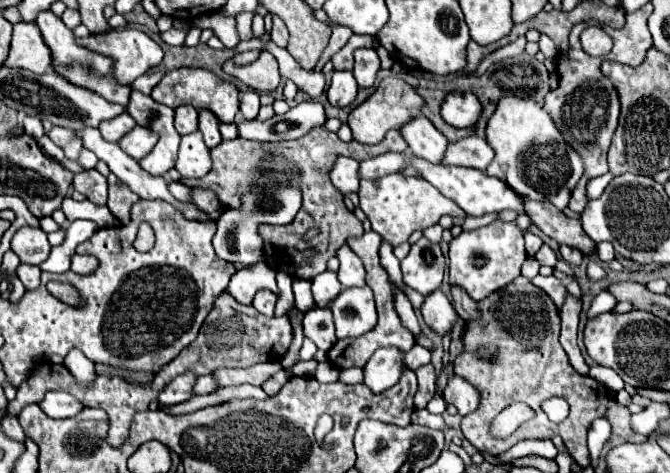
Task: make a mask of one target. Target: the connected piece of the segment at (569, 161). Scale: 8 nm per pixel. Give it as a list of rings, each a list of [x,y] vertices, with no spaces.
[[[515,95],[503,97],[499,101],[497,111],[493,113],[493,117],[487,123],[487,143],[495,151],[495,159],[487,167],[487,175],[505,181],[515,193],[519,193],[525,199],[549,201],[557,209],[565,209],[567,207],[569,197],[571,197],[571,191],[575,189],[577,181],[583,175],[583,163],[581,163],[579,155],[563,141],[563,137],[559,137],[559,131],[557,131],[553,119],[547,115],[547,111],[543,107],[539,107],[529,97],[527,99],[515,97]]]

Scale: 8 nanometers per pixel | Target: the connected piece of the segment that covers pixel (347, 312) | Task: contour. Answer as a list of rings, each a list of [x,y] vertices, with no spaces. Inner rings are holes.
[[[351,287],[343,289],[331,305],[335,317],[337,337],[359,337],[371,331],[377,323],[377,311],[373,293],[369,287]]]

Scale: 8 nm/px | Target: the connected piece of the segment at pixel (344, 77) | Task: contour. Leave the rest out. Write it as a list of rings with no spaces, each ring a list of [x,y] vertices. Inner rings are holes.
[[[335,71],[327,87],[327,97],[331,105],[347,107],[357,97],[357,91],[359,91],[359,85],[355,83],[355,77],[351,71]]]

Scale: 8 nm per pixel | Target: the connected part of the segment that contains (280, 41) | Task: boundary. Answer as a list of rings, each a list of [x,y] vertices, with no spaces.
[[[273,15],[273,43],[279,47],[287,47],[287,27],[277,15]]]

